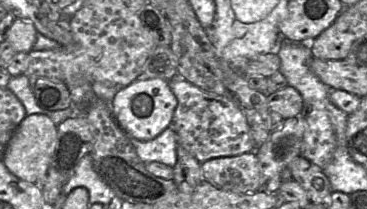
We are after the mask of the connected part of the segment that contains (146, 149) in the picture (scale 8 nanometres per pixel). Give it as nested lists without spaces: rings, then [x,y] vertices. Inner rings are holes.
[[[172,127],[166,128],[151,141],[140,141],[130,138],[137,154],[144,163],[160,162],[172,168],[177,163],[176,134]]]

